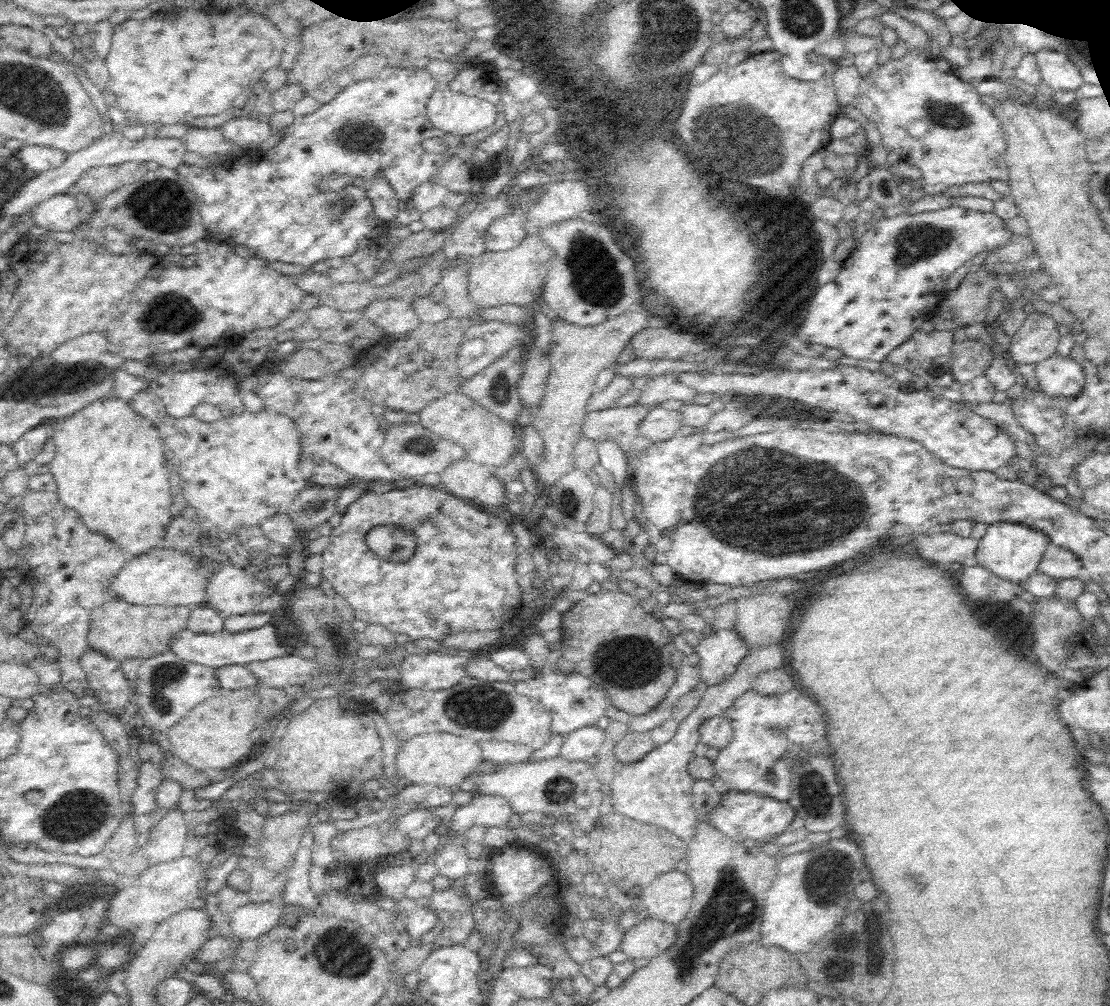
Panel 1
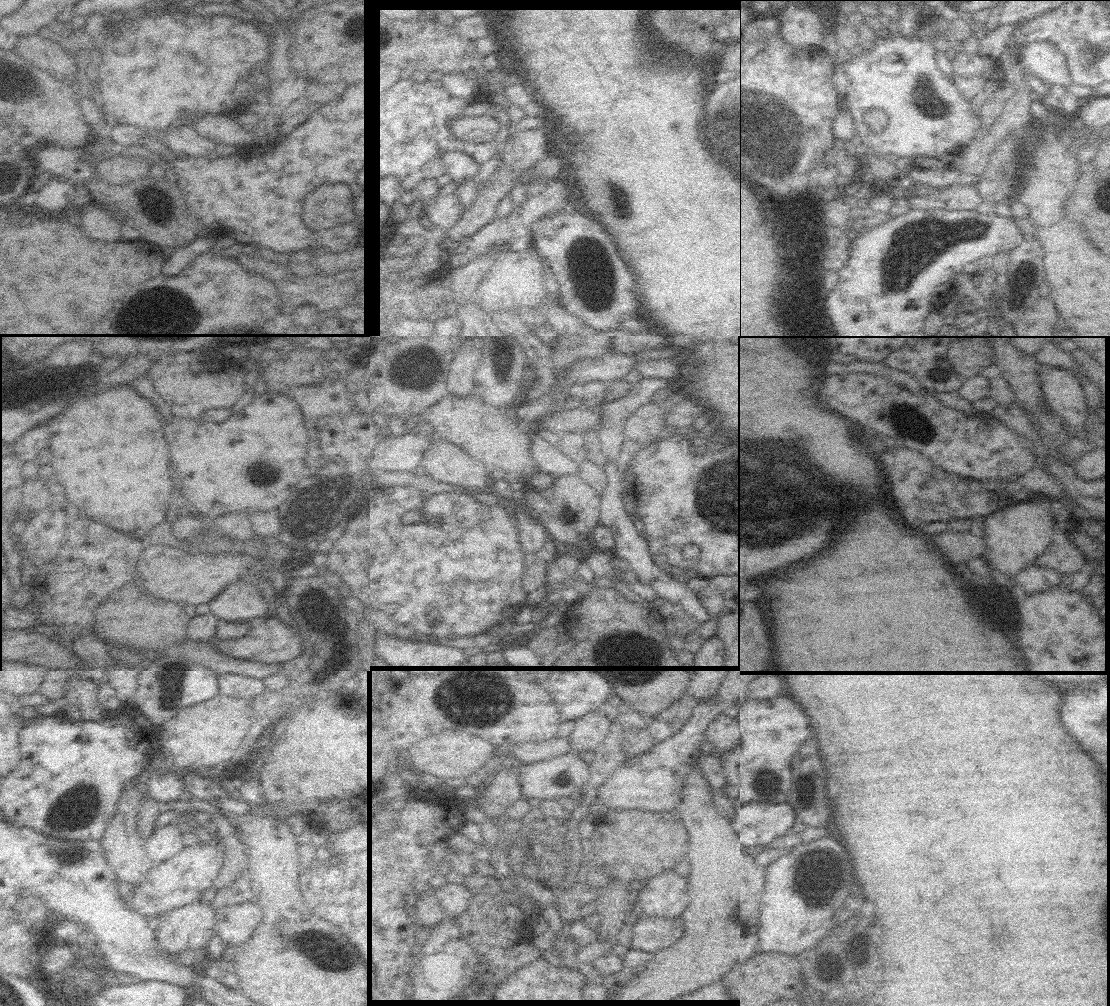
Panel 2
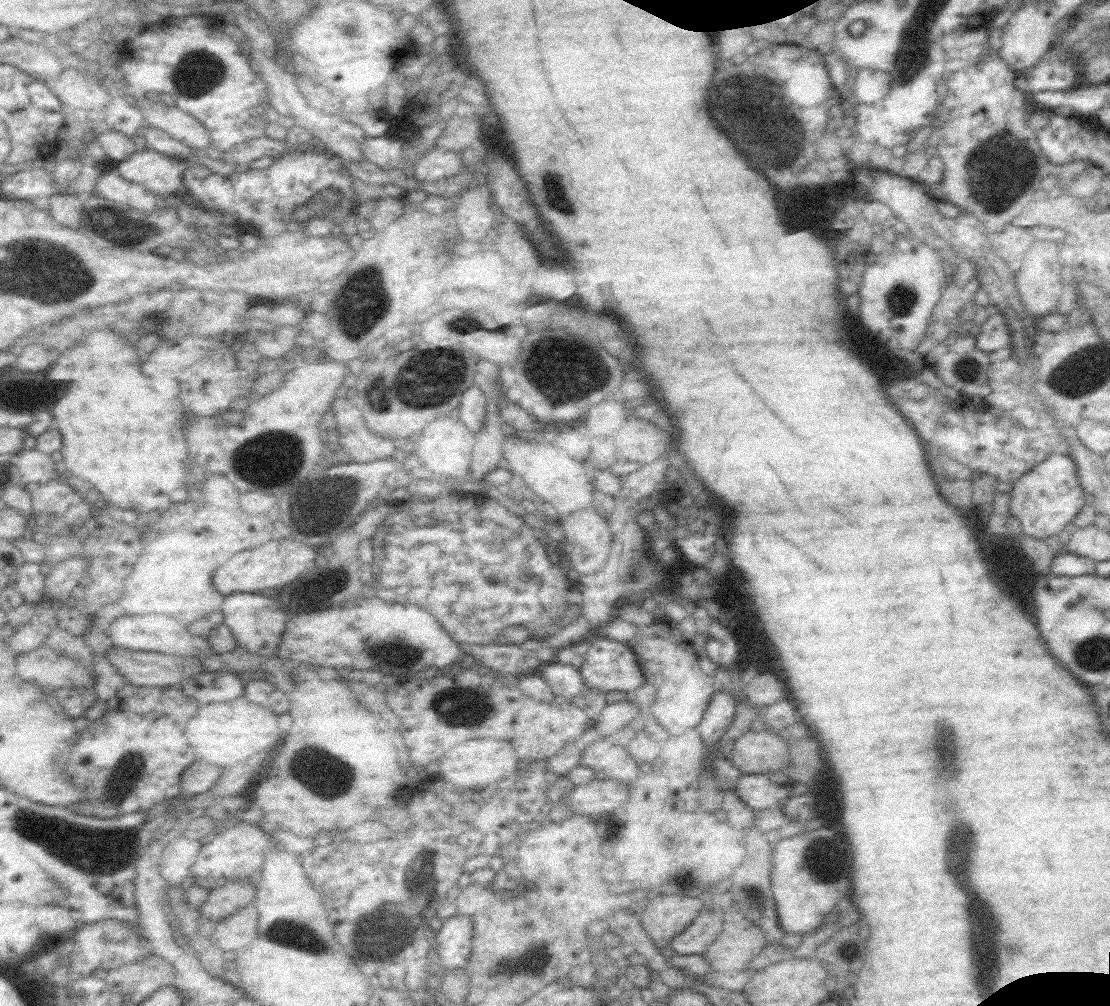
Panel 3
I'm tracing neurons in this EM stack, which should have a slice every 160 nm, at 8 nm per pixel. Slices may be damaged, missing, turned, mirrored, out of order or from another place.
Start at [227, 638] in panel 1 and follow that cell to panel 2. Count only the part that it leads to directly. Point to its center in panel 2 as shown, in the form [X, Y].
[270, 642]

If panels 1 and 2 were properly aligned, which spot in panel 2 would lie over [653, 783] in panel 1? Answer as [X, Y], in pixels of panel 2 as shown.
[654, 776]

